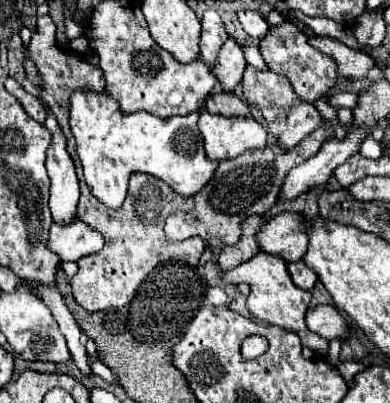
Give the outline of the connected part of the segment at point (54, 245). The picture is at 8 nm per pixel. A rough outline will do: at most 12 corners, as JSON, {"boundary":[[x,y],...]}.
{"boundary":[[78,219],[52,223],[48,249],[62,261],[100,251],[102,235]]}

